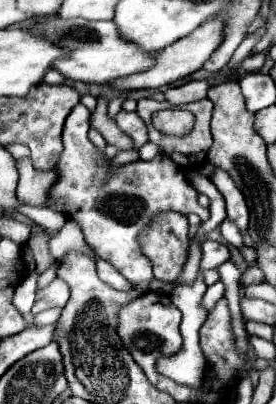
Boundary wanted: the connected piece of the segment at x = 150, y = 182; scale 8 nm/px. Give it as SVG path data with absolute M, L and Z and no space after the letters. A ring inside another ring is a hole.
M77 104L65 120L63 128L63 154L57 164L59 180L51 188L51 198L65 200L67 216L75 218L85 234L87 244L95 246L99 258L111 262L129 282L145 288L151 278L151 260L141 252L139 236L151 224L151 218L159 212L179 212L179 214L196 213L202 222L210 217L208 208L197 204L197 192L185 180L183 172L159 154L157 158L145 162L137 160L121 168L111 168L109 160L99 154L99 150L87 138L91 112ZM83 218L83 222L81 222Z

